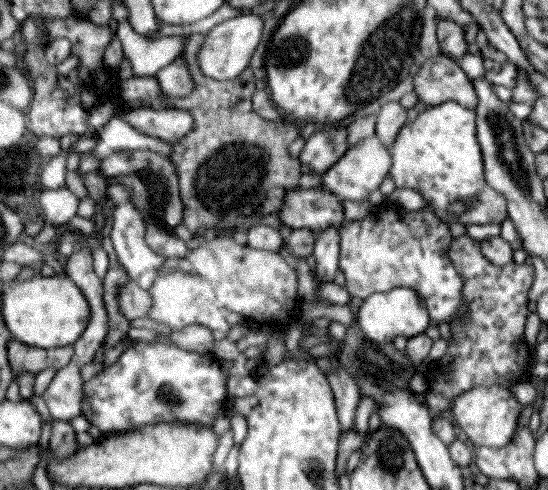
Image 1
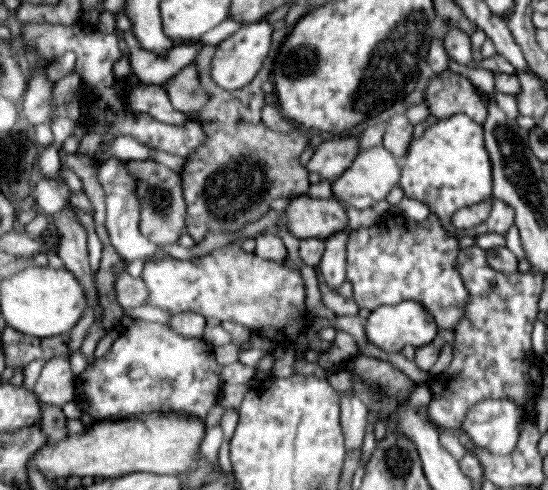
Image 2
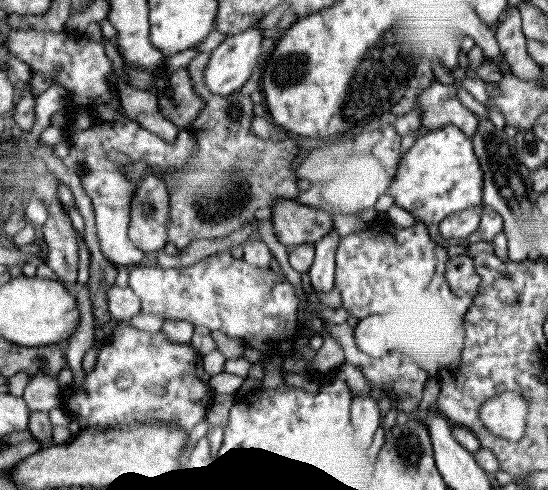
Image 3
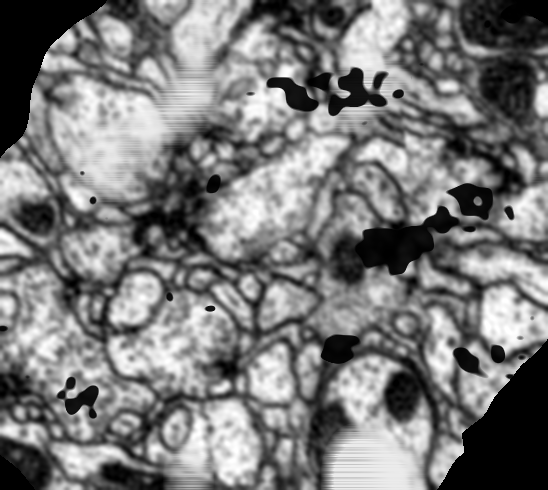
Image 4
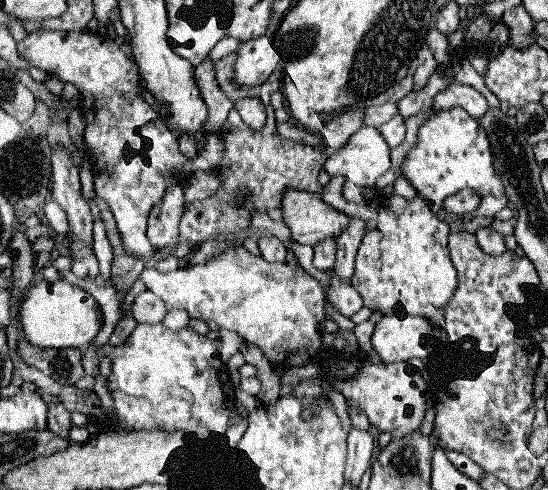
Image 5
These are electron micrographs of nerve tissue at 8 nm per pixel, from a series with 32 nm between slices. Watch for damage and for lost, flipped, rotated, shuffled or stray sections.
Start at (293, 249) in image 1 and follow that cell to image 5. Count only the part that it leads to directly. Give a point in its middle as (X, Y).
(325, 252)

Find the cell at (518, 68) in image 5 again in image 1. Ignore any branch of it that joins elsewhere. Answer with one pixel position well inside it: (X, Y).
(523, 93)

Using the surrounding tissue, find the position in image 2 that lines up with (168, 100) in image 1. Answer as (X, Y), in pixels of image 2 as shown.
(175, 112)

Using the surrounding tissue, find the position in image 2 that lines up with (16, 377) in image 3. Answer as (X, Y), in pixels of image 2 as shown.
(28, 368)

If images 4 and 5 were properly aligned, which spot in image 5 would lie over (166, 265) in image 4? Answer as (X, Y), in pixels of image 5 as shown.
(359, 336)

